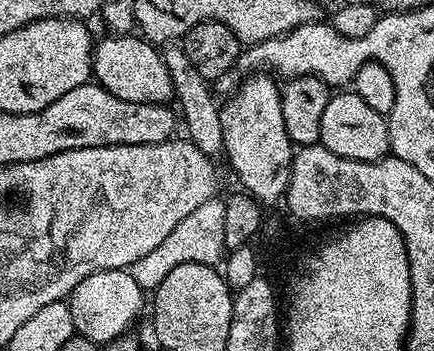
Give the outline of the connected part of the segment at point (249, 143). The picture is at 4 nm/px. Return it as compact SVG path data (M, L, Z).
M263 72L250 76L253 77L244 84L242 81L233 94L226 97L227 105L223 104L219 109L224 134L223 152L231 159L236 178L243 183L242 191L268 206L278 200L280 203L287 195L293 145L285 130L285 118L281 118L281 88L276 77Z

